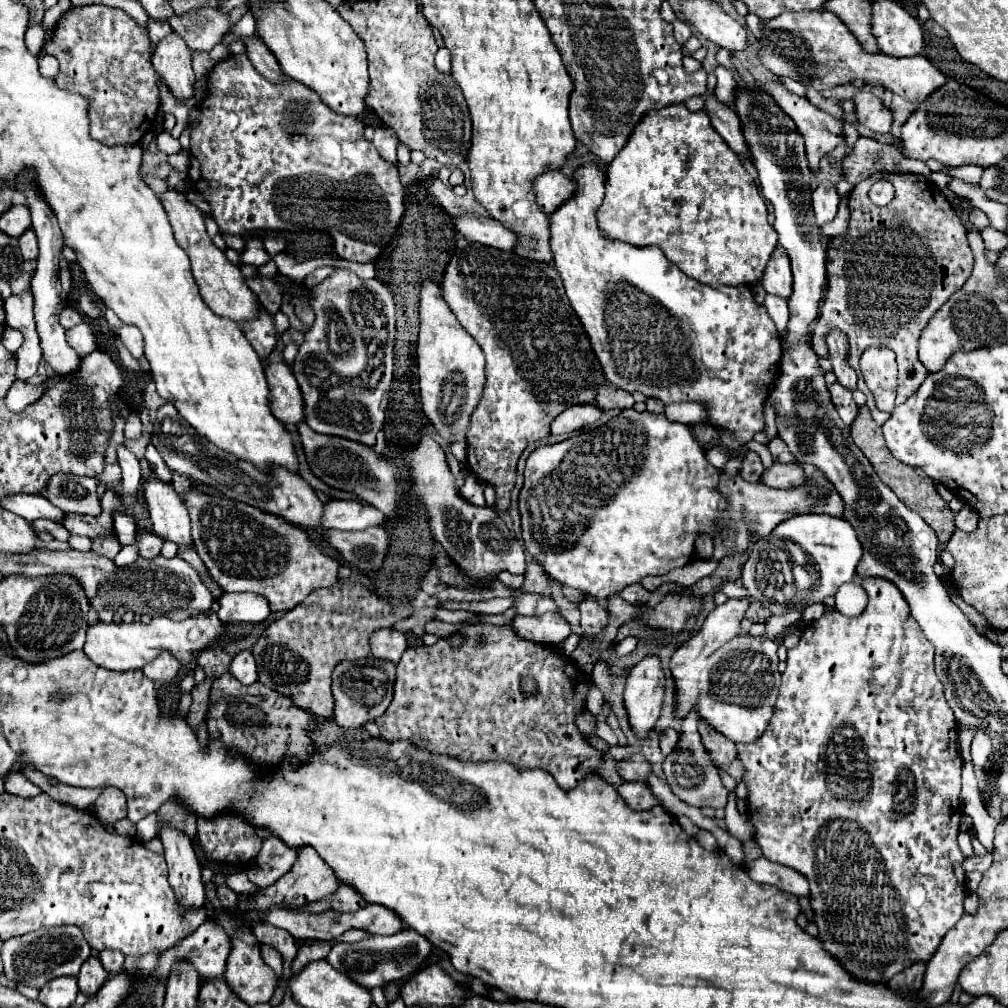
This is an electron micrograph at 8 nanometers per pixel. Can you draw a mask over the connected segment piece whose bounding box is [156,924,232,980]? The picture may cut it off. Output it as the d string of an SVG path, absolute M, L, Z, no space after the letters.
M202 924L190 936L180 940L174 948L160 954L156 978L166 980L170 974L170 966L182 960L196 966L202 980L222 976L226 970L226 960L230 950L232 950L232 942L222 926L206 928Z

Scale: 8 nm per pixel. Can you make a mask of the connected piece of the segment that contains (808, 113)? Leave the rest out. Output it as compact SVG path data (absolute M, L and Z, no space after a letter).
M768 82L766 84L766 90L776 98L778 106L794 120L794 124L798 126L800 134L804 136L804 142L806 142L806 156L808 156L808 162L810 162L810 170L816 174L818 172L818 162L824 154L830 154L836 146L840 146L844 142L844 122L818 110L816 106L812 106L804 96L796 96L794 92L786 90L784 84L780 82Z

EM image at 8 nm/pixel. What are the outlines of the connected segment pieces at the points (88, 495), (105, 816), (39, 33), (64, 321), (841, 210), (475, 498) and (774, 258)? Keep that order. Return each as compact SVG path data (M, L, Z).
M52 474L48 478L48 486L42 492L46 500L58 506L62 512L74 514L100 514L100 502L96 494L98 482L86 476L72 476L72 474Z
M106 788L98 800L94 802L94 812L96 818L104 824L104 826L112 826L118 820L126 818L126 796L122 790L116 788Z
M38 22L36 26L28 28L28 32L26 32L26 46L28 46L28 50L34 56L38 56L40 48L44 46L44 38L46 38L46 28L44 28L42 22Z
M64 308L62 312L60 312L60 324L68 330L68 328L72 328L72 326L76 326L78 322L82 322L82 314L78 312L78 310L74 310L74 308Z
M848 200L840 202L836 218L834 218L832 222L828 222L828 224L822 226L822 232L824 232L826 236L830 236L830 238L834 238L834 236L844 236L846 230L848 230Z
M468 474L468 476L466 476L464 486L460 488L460 494L464 494L464 498L468 498L468 502L470 502L470 504L480 506L480 504L484 504L482 490L484 490L484 484L482 484L480 480L476 480L476 476L474 476L474 474Z
M780 244L776 246L776 250L770 256L770 262L762 276L762 286L768 294L776 294L776 296L784 296L784 298L788 298L788 294L792 290L790 260L788 260L786 250Z

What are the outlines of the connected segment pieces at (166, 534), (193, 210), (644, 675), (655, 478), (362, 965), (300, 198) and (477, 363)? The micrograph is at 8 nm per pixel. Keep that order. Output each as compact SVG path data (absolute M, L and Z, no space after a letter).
M144 456L138 458L138 462L142 468L142 480L146 480L144 498L146 498L156 534L162 540L176 542L178 546L192 546L190 516L182 498L176 494L172 484L166 484L154 476Z
M168 188L160 196L160 200L166 208L168 218L170 218L170 226L174 230L174 238L176 238L178 246L184 248L184 252L190 258L194 280L196 280L200 294L202 294L202 300L208 304L208 308L212 308L212 312L216 312L218 316L226 316L226 318L232 318L236 322L256 318L258 316L258 298L246 286L240 268L234 266L232 262L228 262L224 252L212 244L212 240L204 228L204 214L194 204L190 204L184 198L184 194L176 192L174 188Z
M646 656L630 670L624 690L624 708L638 738L646 738L656 726L662 708L664 686L664 670L656 656Z
M634 408L622 410L616 418L612 418L608 424L598 426L596 430L582 432L574 438L568 438L558 444L540 446L536 448L528 460L524 470L524 488L520 492L520 516L522 516L522 536L524 546L530 552L530 556L544 568L546 574L550 574L554 580L558 580L564 586L582 590L584 594L590 594L598 600L608 598L610 594L622 592L626 586L640 582L644 576L660 576L668 574L674 568L682 568L690 562L690 556L694 552L694 538L700 532L714 534L716 532L716 516L724 514L726 502L722 494L716 490L716 482L720 478L720 472L708 464L704 448L688 434L686 424L670 422L664 414L650 414L650 412L636 412Z
M404 928L392 936L368 936L354 944L344 944L344 942L334 944L330 954L326 956L326 962L332 964L342 974L348 974L348 978L352 978L354 982L374 988L414 974L430 954L430 950L432 950L432 944L422 934L416 934L416 930Z
M228 54L224 60L220 60L212 68L212 72L208 76L206 88L208 88L210 104L206 104L200 110L198 124L190 130L190 170L188 170L188 176L190 176L192 186L210 202L212 218L220 226L220 232L246 236L246 234L264 232L264 230L298 232L298 230L306 230L306 228L318 228L318 230L328 230L330 232L330 236L334 238L334 248L336 248L338 256L342 256L342 258L346 258L350 262L362 262L362 264L378 260L380 252L396 236L398 226L402 224L402 216L404 216L404 186L400 184L398 168L394 164L386 162L378 154L374 144L364 138L364 124L358 118L354 118L354 116L344 116L344 114L338 114L338 112L330 110L322 102L322 98L314 90L304 86L302 82L296 82L292 78L286 78L282 82L282 86L274 84L274 82L268 82L260 72L256 72L252 62L248 62L248 58L244 54Z
M424 282L420 292L420 334L418 334L418 376L420 376L420 404L436 432L446 442L464 442L470 426L470 416L476 410L482 390L484 390L484 354L476 346L476 340L460 326L446 300L442 298L442 290L432 286L432 282Z

